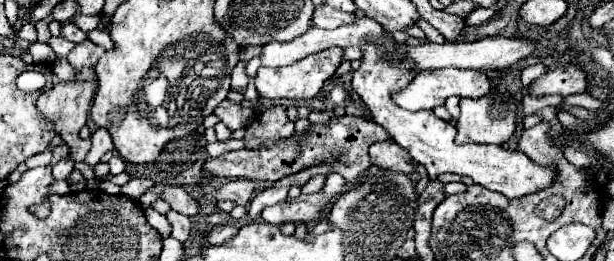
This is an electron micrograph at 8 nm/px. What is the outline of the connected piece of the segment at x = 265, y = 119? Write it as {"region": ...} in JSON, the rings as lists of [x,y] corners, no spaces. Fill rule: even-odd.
{"region":[[[272,106],[264,114],[256,114],[254,120],[246,126],[244,148],[254,150],[262,148],[268,142],[278,142],[294,134],[294,122],[286,116],[284,106]]]}

